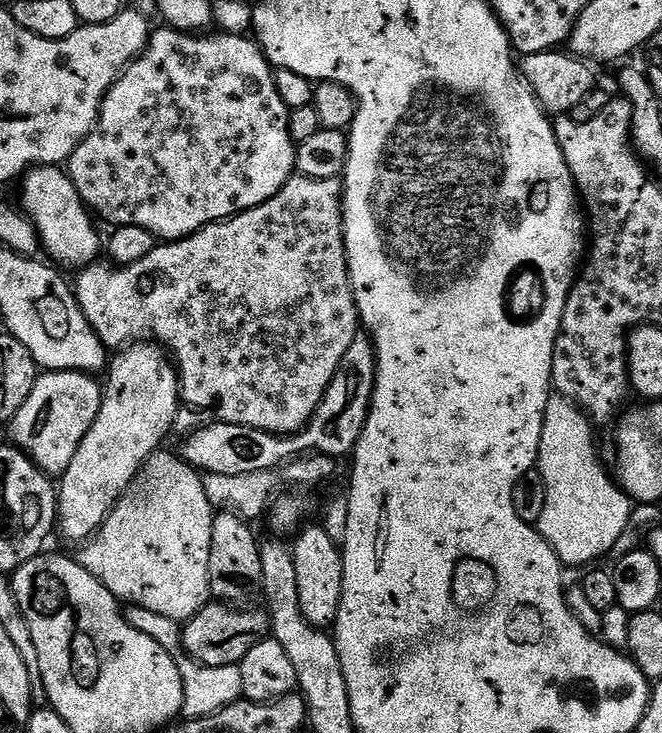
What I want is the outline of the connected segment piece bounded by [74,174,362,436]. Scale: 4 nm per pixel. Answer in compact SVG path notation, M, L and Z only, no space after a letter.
M299 174L293 175L292 179L286 182L286 186L282 186L282 190L278 190L278 194L274 194L274 198L270 198L266 202L262 202L250 210L240 212L237 214L237 216L232 216L228 220L221 220L219 224L207 224L205 228L198 230L192 236L187 236L185 240L161 243L156 249L154 249L153 252L146 254L146 258L142 258L138 262L127 265L127 267L113 267L111 263L108 264L97 262L87 265L79 269L77 276L80 277L78 277L77 280L74 280L76 301L80 303L80 309L82 309L82 311L86 314L86 318L90 322L92 329L96 331L100 340L104 343L105 348L109 350L120 350L123 349L129 342L140 342L148 337L155 338L161 345L163 345L165 349L170 350L171 355L174 357L174 363L180 374L180 395L182 397L183 403L187 405L187 407L189 404L189 406L192 408L205 408L206 411L213 412L213 414L216 415L213 417L215 417L217 421L223 422L225 424L254 426L258 430L275 432L277 436L286 436L294 432L300 432L310 422L310 418L314 414L314 410L318 410L318 406L322 402L322 398L326 394L326 390L330 386L330 382L338 370L338 362L342 362L342 358L346 354L346 350L350 350L350 342L354 342L354 338L362 328L360 323L360 311L356 305L354 290L352 289L350 274L348 273L348 255L346 254L346 246L344 245L344 189L339 179L315 180L309 176L302 176Z

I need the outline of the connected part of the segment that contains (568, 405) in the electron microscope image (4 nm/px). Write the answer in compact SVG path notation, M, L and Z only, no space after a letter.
M552 394L549 395L548 401L546 402L546 410L544 411L544 417L542 418L542 438L540 439L540 445L538 446L538 458L536 459L537 465L538 465L538 471L540 474L540 477L542 478L542 482L546 486L546 506L542 506L542 518L540 519L540 523L538 525L538 531L540 534L540 537L547 542L549 546L556 552L556 557L560 559L561 565L568 566L568 564L588 564L591 565L593 562L591 560L596 560L599 558L599 556L604 556L607 554L608 551L611 550L612 547L615 546L616 543L619 542L620 539L624 536L624 531L628 528L628 519L632 516L632 508L634 509L633 501L629 500L628 495L624 492L624 489L620 487L619 483L613 477L610 475L609 469L608 472L606 469L603 468L602 465L600 465L600 460L598 457L596 457L596 440L594 437L592 437L592 431L594 431L594 425L591 420L589 420L588 416L584 413L583 408L580 407L579 404L572 403L571 400L568 399L567 396L562 396L559 394Z

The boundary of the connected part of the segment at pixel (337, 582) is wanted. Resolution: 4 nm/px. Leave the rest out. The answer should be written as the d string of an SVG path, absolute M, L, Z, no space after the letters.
M319 523L310 524L295 533L296 544L291 545L294 571L298 573L298 606L302 606L302 618L306 618L310 626L328 630L335 625L342 602L344 553L341 545L336 544Z

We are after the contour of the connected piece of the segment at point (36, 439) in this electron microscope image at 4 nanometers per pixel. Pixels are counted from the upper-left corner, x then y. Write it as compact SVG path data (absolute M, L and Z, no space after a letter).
M45 371L37 375L30 398L22 402L10 421L11 443L21 448L50 478L66 474L74 454L78 454L78 446L82 446L82 438L86 438L86 430L98 418L104 389L101 381L96 380L99 379L95 375L86 372Z

